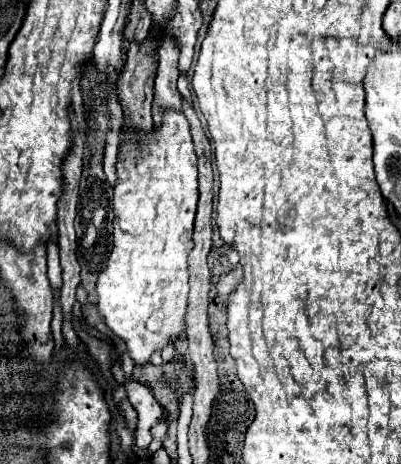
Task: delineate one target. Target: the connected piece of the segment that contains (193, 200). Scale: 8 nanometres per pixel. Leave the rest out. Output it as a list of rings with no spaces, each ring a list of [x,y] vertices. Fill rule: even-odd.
[[[167,111],[165,119],[163,119],[163,127],[153,133],[153,135],[137,135],[135,141],[127,141],[121,147],[119,153],[119,161],[117,161],[117,185],[115,185],[115,219],[113,219],[113,249],[107,261],[107,267],[101,271],[95,291],[97,291],[97,309],[99,315],[105,319],[107,327],[125,341],[127,345],[127,353],[133,359],[135,365],[147,365],[151,355],[155,353],[155,345],[165,345],[165,343],[173,343],[175,339],[179,339],[187,327],[185,327],[185,315],[187,315],[187,293],[189,293],[189,273],[187,273],[187,257],[189,251],[193,249],[193,219],[195,219],[195,211],[197,211],[197,157],[193,151],[193,141],[191,141],[191,133],[189,133],[189,123],[185,119],[183,113],[177,111]]]

